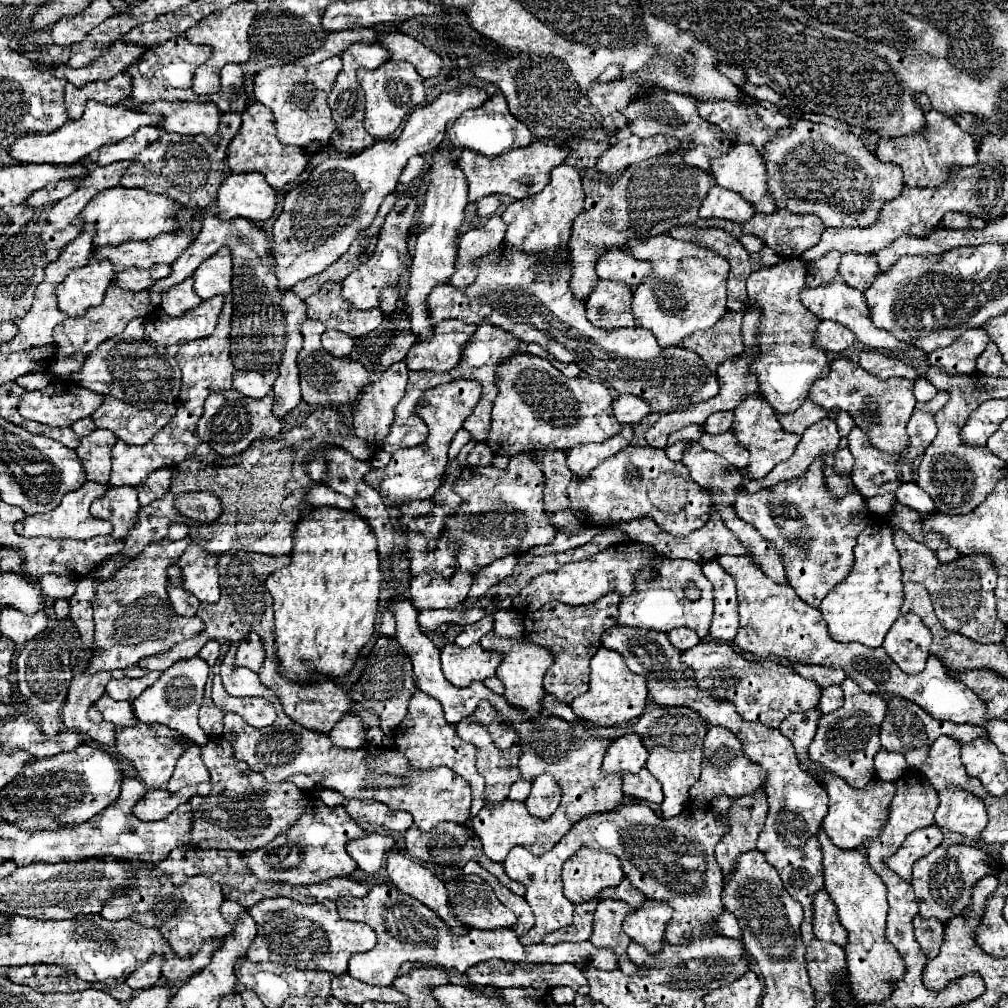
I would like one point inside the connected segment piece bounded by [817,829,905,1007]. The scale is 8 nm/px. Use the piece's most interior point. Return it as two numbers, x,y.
861,899

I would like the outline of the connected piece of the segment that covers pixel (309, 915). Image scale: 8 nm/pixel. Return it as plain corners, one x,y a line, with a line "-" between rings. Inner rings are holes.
275,897
265,899
247,911
257,923
257,937
247,949
249,961
277,961
341,975
347,971
351,955
365,953
377,943
375,931
369,925
339,919
335,903
329,899
315,905
305,905
287,897

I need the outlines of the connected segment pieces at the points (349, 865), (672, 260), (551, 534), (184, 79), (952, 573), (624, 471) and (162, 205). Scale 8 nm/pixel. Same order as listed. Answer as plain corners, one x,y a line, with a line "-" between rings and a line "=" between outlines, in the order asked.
313,803
285,835
279,835
263,849
245,853
245,863
249,863
253,875
259,879
285,881
293,885
311,885
331,877
349,877
357,869
357,863
349,857
345,847
349,841
361,839
365,835
367,833
357,827
357,823
353,823
349,815
341,811
341,807
325,811
321,803
=
669,235
629,239
625,251
639,261
649,261
651,273
633,293
633,315
639,327
649,329
661,347
681,345
693,331
713,327
725,315
725,281
729,261
693,241
679,241
=
515,455
515,457
511,457
511,459
509,459
509,465
507,465
505,469
497,469
497,467
493,467
493,465
489,465
489,467
463,467
459,479
453,483
453,491
461,497
461,505
459,505
455,517
461,519
461,521
447,521
447,523
443,525
443,535
445,535
447,539
459,543
459,547
457,547
457,567
459,567
461,571
473,571
473,573
479,573
483,567
491,565
491,563
497,561
497,559
503,559
503,557
507,557
507,555
523,555
523,553
527,553
527,551
533,549
533,547
553,543
557,531
555,531
555,527
549,523
549,517
543,513
543,485
545,485
543,471
539,469
537,461
535,461
531,455
=
177,35
177,39
169,39
163,45
157,45
153,49
147,49
137,63
129,67
131,79
133,79
133,101
135,103
151,103
151,101
211,101
215,103
221,111
231,111
235,109
235,97
229,93
213,93
213,95
197,95
191,89
191,79
195,75
195,67
205,63
209,59
211,47
207,45
193,45
189,43
183,35
=
893,527
893,537
895,537
895,547
901,553
903,583
907,581
921,583
929,591
935,615
943,629
961,633
977,643
999,643
1005,639
1007,625
997,617
995,595
993,595
997,573
993,573
989,559
975,555
973,559
961,557
957,559
957,563
941,565
937,563
937,557
925,545
909,539
905,531
=
627,445
617,455
597,465
587,479
577,479
573,475
567,497
571,511
583,525
609,527
617,521
651,517
673,537
687,537
695,529
701,529
713,509
711,495
689,477
687,465
667,459
663,449
635,445
=
115,187
109,191
101,191
101,195
97,195
89,201
85,211
81,213
79,227
83,227
85,223
93,223
97,227
97,233
93,239
95,247
121,245
127,241
141,241
141,239
155,237
161,233
177,231
179,229
179,223
177,223
179,209
181,209
179,203
169,197
155,195
155,193
149,193
143,189

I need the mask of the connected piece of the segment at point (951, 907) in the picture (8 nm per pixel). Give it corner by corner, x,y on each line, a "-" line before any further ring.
941,845
933,849
929,855
921,857
913,865
911,885
917,895
919,915
925,919
935,917
941,923
947,923
951,917
965,915
971,909
973,885
987,875
999,875
999,873
1001,873
1001,863
977,847
969,847
969,845
943,847

